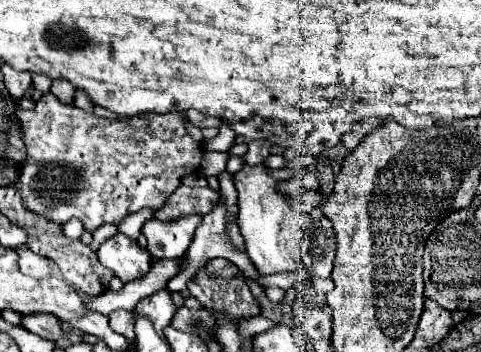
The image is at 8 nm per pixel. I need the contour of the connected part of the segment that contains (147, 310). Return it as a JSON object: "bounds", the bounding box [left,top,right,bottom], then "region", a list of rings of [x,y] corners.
{"bounds":[135,287,177,335],"region":[[[163,287],[163,289],[155,291],[153,295],[141,299],[135,309],[137,309],[137,313],[147,315],[147,317],[153,321],[157,333],[163,335],[161,331],[163,331],[163,327],[171,325],[171,319],[173,319],[173,315],[175,315],[175,309],[177,309],[177,307],[175,307],[175,303],[173,303],[171,293],[167,291],[167,287]]]}

